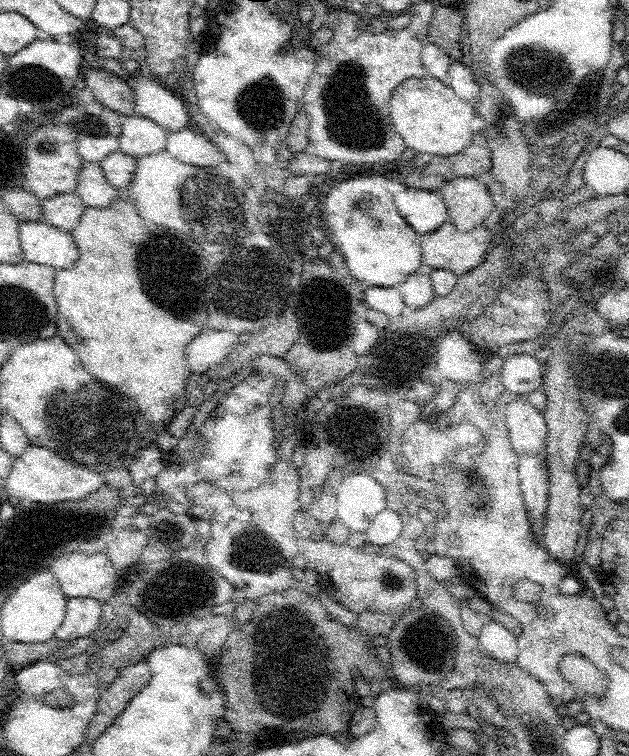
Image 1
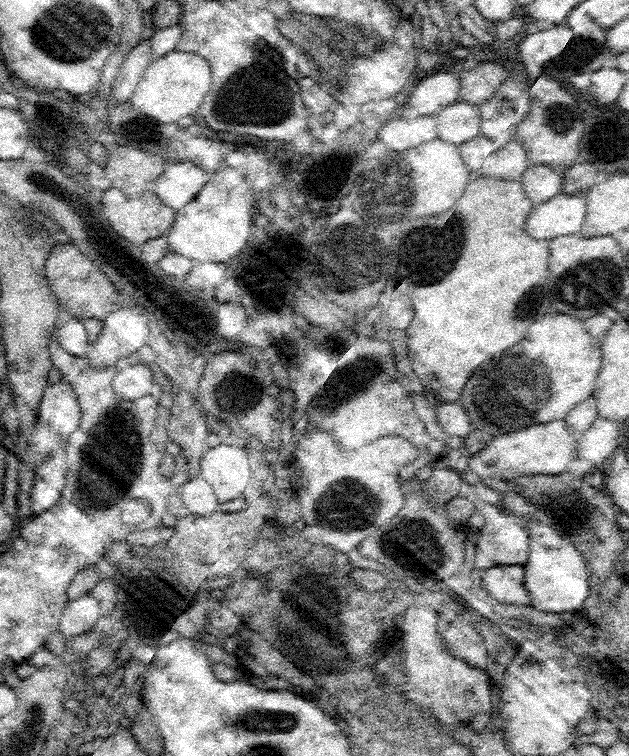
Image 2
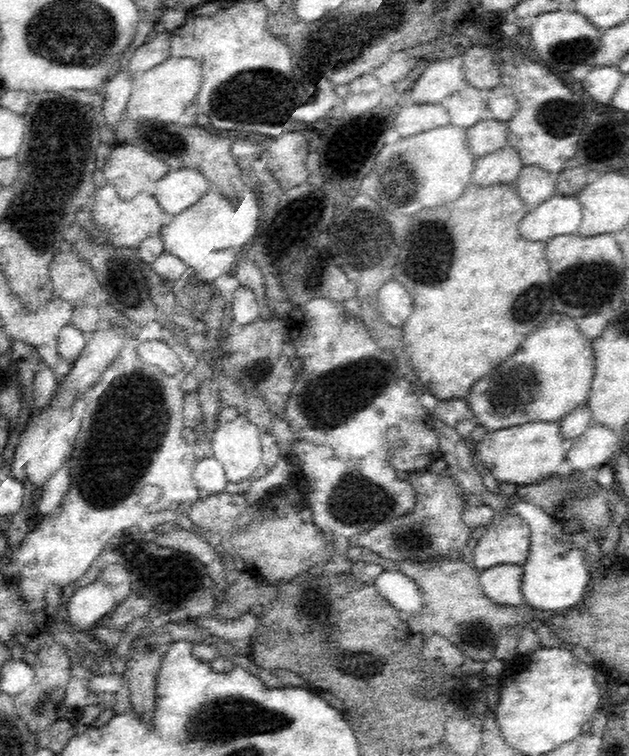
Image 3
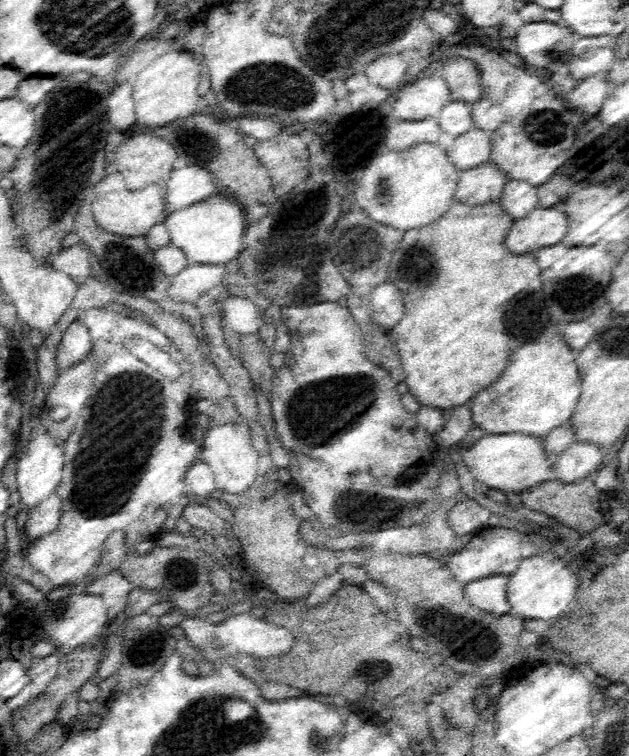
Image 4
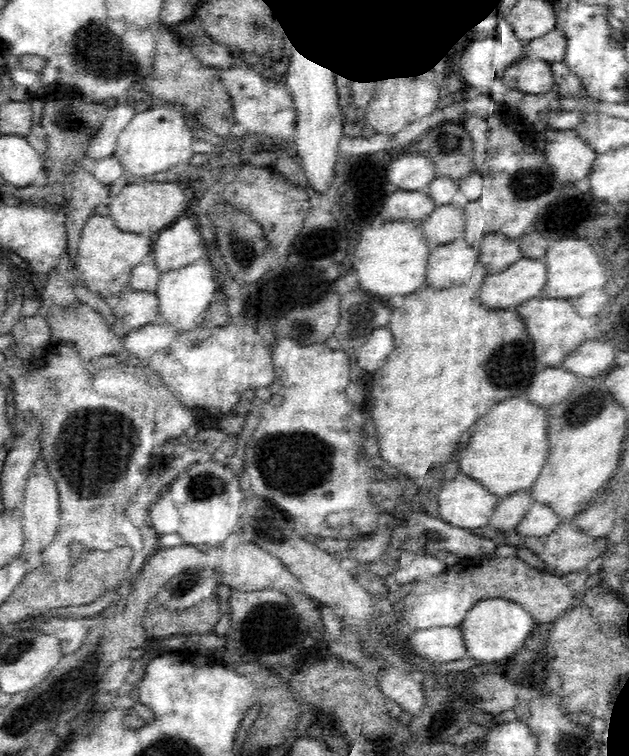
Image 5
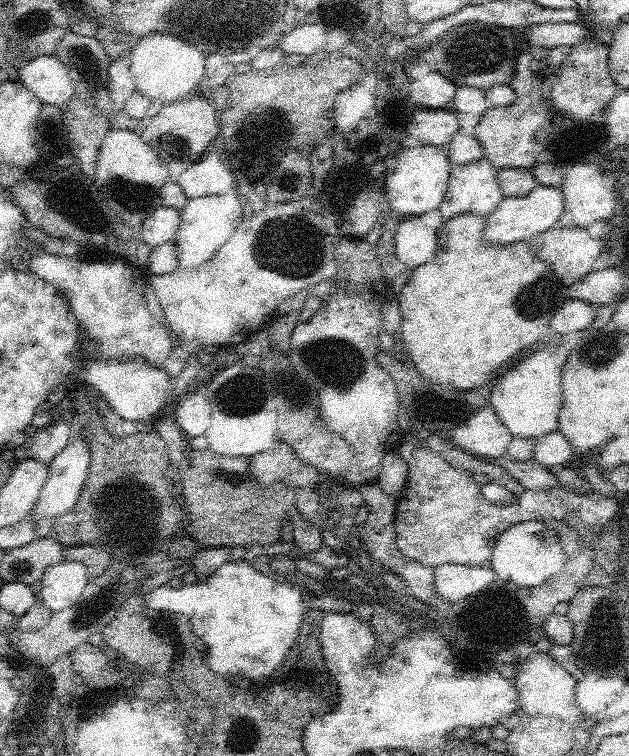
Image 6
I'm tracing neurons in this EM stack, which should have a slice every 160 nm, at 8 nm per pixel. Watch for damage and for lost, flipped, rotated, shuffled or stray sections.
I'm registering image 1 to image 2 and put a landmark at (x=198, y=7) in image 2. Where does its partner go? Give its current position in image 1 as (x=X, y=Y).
(x=410, y=36)

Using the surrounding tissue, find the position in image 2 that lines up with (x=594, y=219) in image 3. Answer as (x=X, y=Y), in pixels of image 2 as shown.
(x=592, y=220)

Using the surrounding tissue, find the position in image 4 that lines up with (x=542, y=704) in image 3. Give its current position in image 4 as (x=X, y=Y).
(x=534, y=713)

